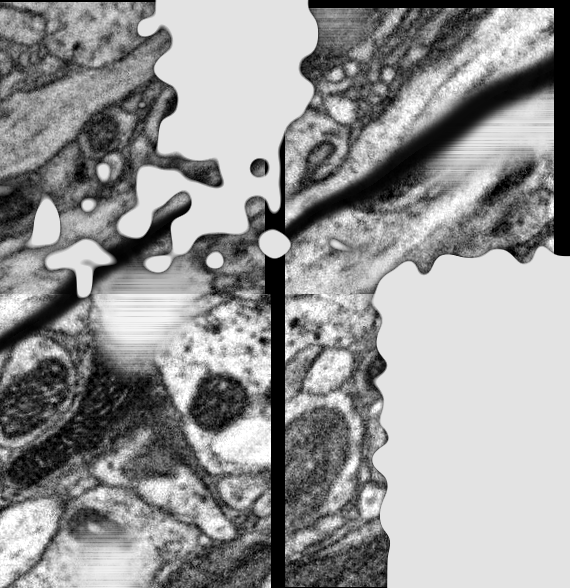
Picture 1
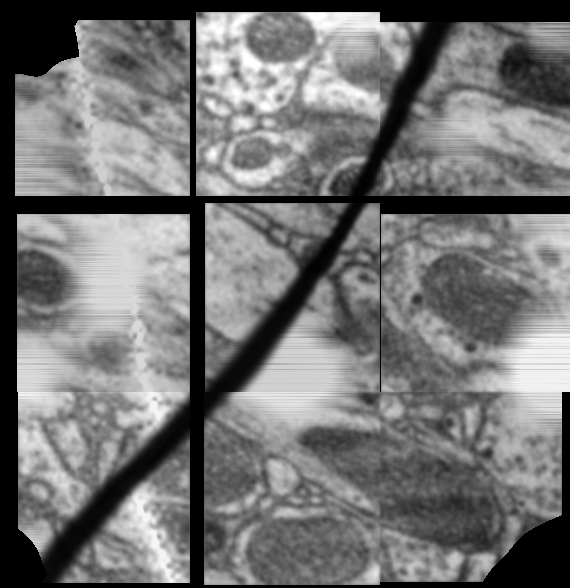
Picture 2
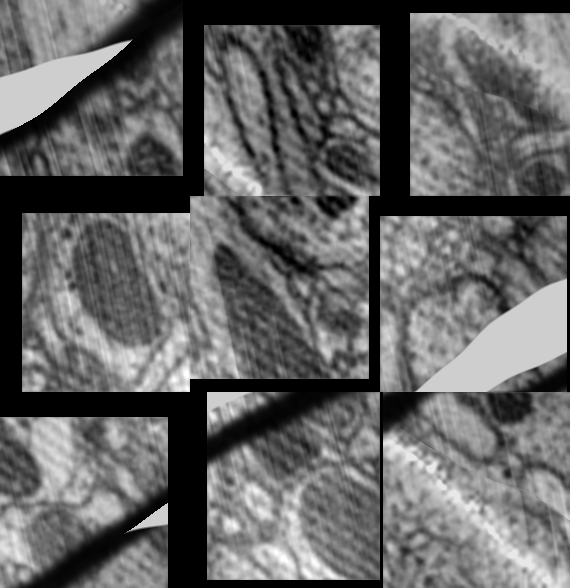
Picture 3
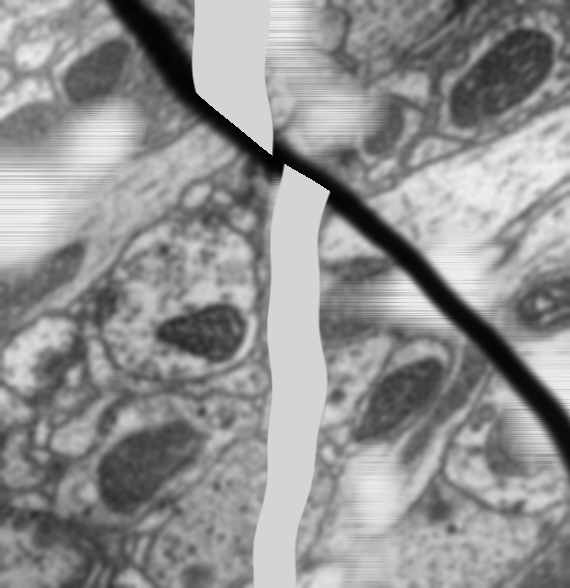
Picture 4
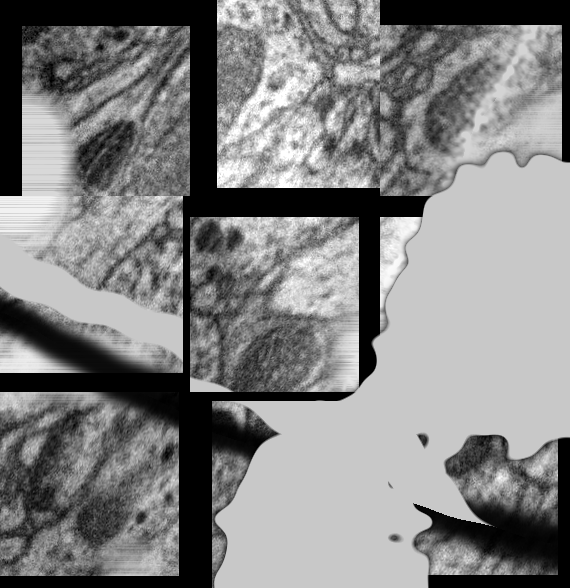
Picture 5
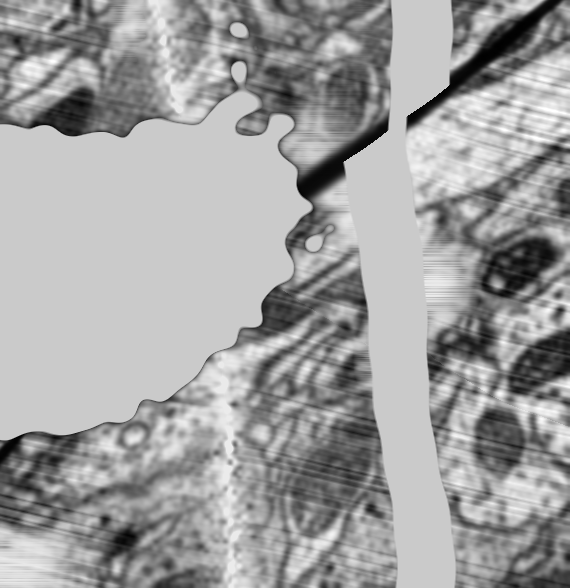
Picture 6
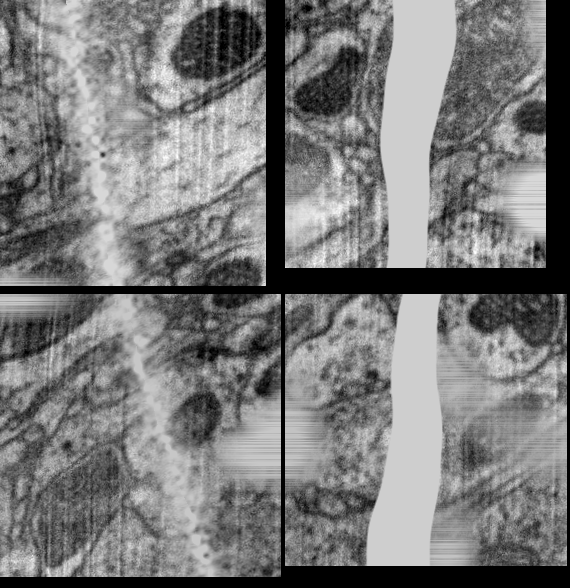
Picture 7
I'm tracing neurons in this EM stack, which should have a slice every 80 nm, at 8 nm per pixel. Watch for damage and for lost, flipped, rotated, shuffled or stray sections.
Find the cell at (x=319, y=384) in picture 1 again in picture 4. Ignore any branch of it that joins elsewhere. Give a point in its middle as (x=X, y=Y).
(x=30, y=56)

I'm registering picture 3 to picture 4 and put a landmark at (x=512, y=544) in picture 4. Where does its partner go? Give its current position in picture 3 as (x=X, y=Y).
(x=142, y=562)

